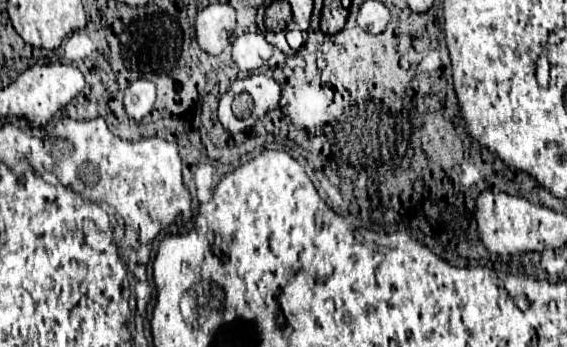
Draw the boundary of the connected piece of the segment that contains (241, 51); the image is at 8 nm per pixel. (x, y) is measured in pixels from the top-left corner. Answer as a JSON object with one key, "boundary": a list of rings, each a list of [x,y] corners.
{"boundary":[[[246,33],[234,39],[232,43],[232,59],[242,71],[254,71],[262,67],[272,57],[274,47],[258,33]]]}

